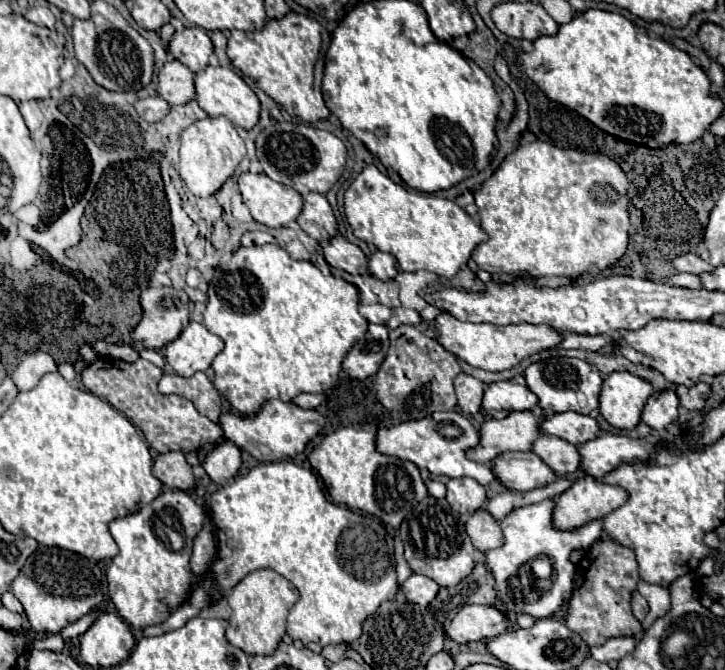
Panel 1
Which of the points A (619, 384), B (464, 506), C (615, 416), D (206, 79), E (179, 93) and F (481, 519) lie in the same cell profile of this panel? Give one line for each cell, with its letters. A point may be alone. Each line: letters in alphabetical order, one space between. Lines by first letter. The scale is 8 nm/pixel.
A C
B
D
E
F

